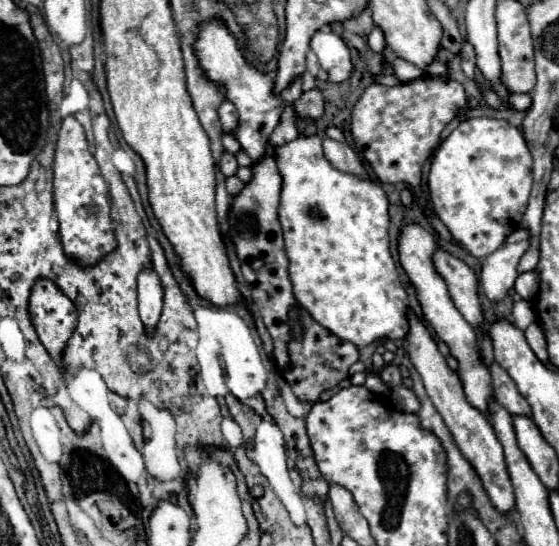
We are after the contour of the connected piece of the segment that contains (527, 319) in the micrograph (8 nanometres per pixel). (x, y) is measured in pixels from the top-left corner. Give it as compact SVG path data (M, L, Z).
M513 303L513 319L515 319L515 325L525 331L533 321L535 321L535 311L531 307L531 303Z

